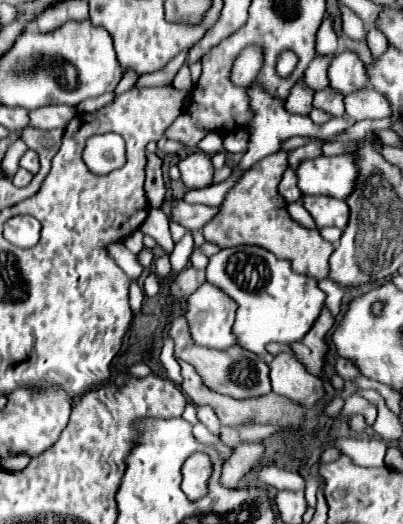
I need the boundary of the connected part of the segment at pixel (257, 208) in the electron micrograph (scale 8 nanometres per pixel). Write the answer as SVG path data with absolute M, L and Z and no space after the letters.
M278 151L260 159L252 169L248 169L236 185L228 191L220 211L204 225L204 237L210 243L220 247L238 247L238 245L258 245L272 251L278 259L292 263L292 269L302 275L310 275L316 281L326 279L328 259L334 253L334 245L324 241L316 229L304 229L290 219L286 211L286 201L278 193L278 183L282 173L288 169L286 153Z

